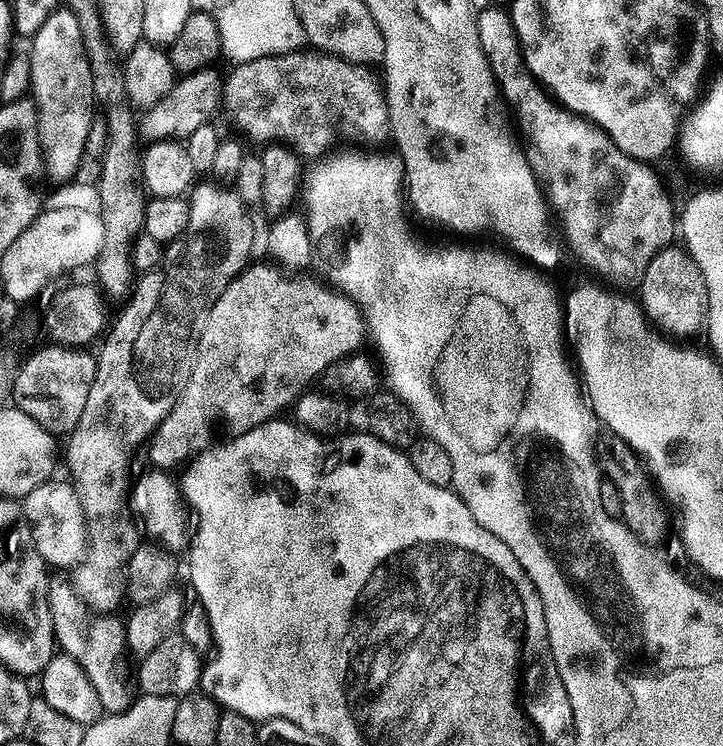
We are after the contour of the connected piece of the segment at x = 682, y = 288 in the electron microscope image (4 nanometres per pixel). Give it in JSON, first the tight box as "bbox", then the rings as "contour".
{"bbox":[638,246,706,338],"contour":[[[665,246],[656,252],[641,274],[638,303],[645,316],[659,331],[672,338],[688,338],[706,324],[706,297],[704,279],[698,266],[683,247]]]}

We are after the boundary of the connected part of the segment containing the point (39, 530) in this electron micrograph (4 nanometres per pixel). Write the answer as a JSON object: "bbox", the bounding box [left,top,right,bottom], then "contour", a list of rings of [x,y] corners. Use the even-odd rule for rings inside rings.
{"bbox":[22,478,90,570],"contour":[[[53,478],[45,484],[39,484],[22,500],[38,554],[42,554],[45,565],[53,569],[56,567],[56,570],[76,568],[90,556],[88,521],[84,519],[82,502],[78,498],[75,487],[67,479],[64,480]]]}

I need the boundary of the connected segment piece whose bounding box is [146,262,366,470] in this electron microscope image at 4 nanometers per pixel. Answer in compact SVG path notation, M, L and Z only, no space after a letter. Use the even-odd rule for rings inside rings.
M249 263L244 271L230 282L230 286L226 286L226 290L222 290L222 298L218 298L218 302L214 302L214 310L210 310L210 318L206 322L206 330L202 330L202 338L198 342L198 354L194 362L194 370L190 374L190 382L186 382L186 386L182 390L182 394L178 398L178 402L174 402L174 406L170 410L170 414L166 414L166 418L162 418L162 422L156 429L152 431L152 435L146 441L146 449L148 448L148 460L153 469L156 470L173 470L179 469L189 458L196 455L205 447L203 432L217 420L222 427L232 436L241 436L246 434L246 430L254 430L254 426L262 426L262 422L277 419L281 414L293 407L295 402L302 393L309 391L324 375L324 371L338 363L340 359L346 359L355 353L361 351L360 343L366 340L366 325L364 323L364 314L360 307L353 302L344 292L337 290L333 285L320 280L316 276L307 276L309 273L304 270L285 270L283 267L277 266L275 263L268 264Z

